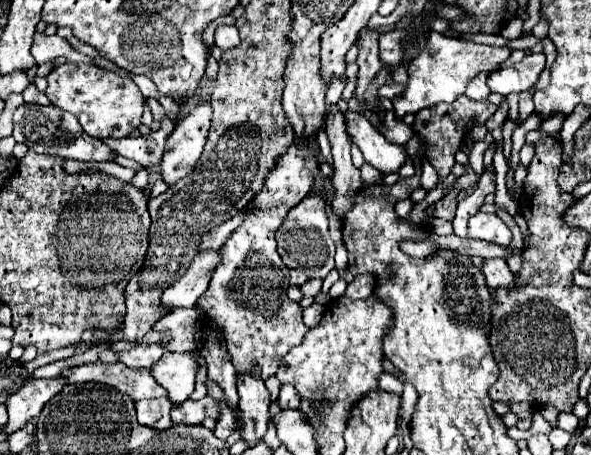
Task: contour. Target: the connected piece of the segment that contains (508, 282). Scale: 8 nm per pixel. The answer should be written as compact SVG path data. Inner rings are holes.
M486 259L482 271L486 275L490 289L512 289L514 287L516 277L504 259Z

